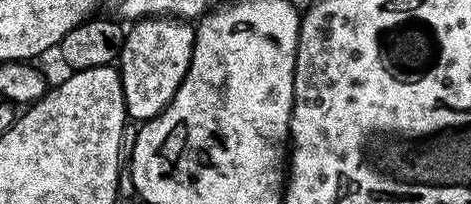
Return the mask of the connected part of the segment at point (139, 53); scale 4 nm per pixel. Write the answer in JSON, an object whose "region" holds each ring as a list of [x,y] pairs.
{"region":[[[140,19],[130,24],[117,60],[128,120],[157,117],[173,101],[189,69],[194,44],[195,27],[181,19]]]}

